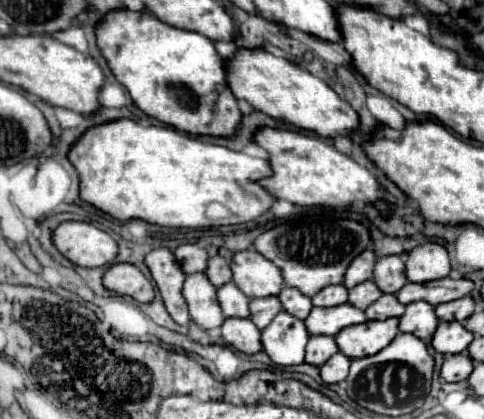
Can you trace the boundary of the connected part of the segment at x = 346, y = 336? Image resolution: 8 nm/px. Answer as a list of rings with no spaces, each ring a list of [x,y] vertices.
[[[399,318],[369,320],[363,324],[343,328],[335,340],[343,354],[349,358],[363,358],[377,354],[399,334]]]

